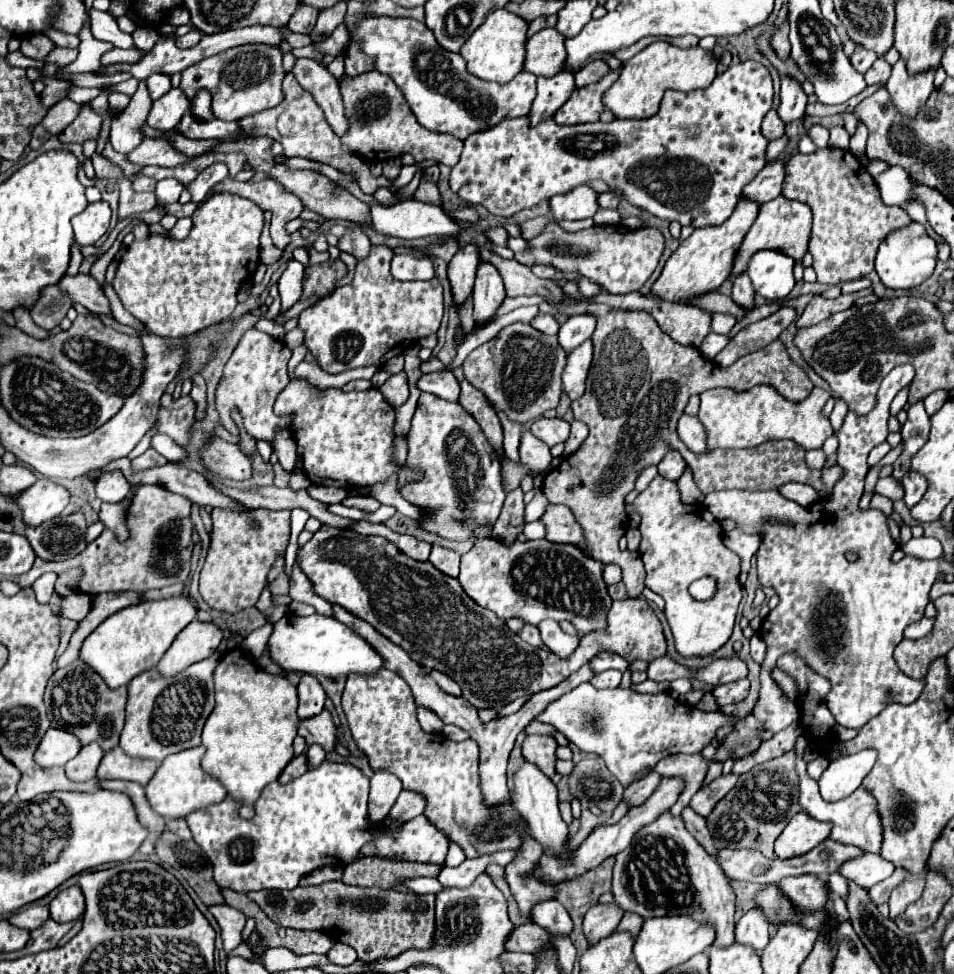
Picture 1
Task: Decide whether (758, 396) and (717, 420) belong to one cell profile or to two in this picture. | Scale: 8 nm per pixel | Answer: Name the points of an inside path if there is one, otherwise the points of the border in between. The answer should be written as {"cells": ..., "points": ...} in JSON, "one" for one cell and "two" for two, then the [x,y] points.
{"cells":"one","points":[[745,418]]}

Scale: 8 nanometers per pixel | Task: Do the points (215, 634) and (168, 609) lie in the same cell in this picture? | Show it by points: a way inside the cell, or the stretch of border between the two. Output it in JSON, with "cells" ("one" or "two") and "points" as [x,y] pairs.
{"cells":"two","points":[[156,668],[157,663],[159,663],[163,655],[171,647],[171,643],[174,643],[175,637],[191,621],[196,619]]}

